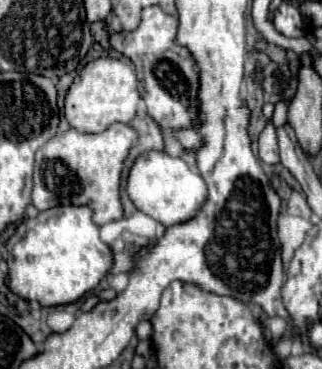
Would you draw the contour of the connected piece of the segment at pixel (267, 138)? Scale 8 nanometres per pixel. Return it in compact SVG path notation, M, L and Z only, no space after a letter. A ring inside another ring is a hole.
M271 105L265 107L265 113L267 113L269 119L267 119L265 129L263 129L261 135L259 135L259 159L261 159L263 163L275 165L275 163L279 163L279 147L277 147L275 127L273 127L273 123L271 123L271 113L273 113Z

